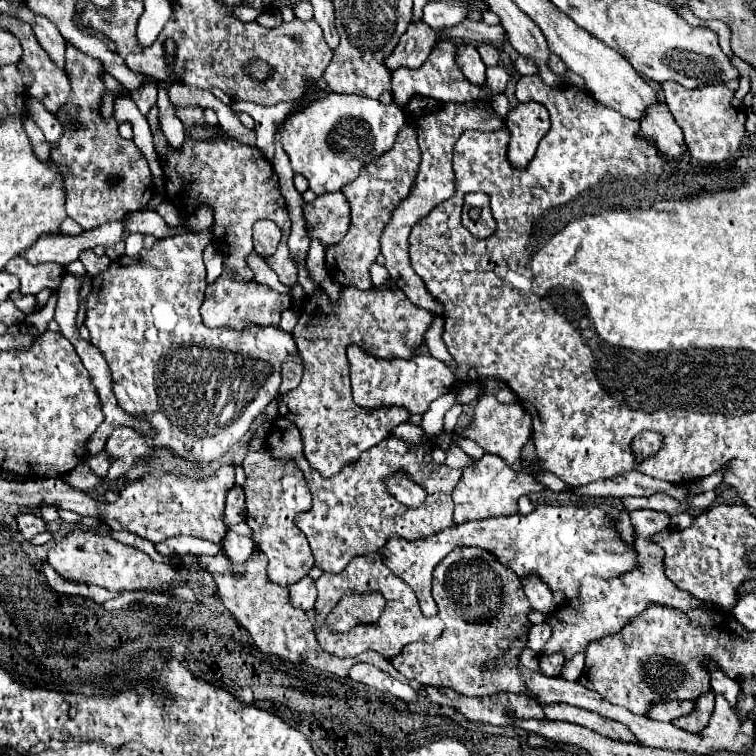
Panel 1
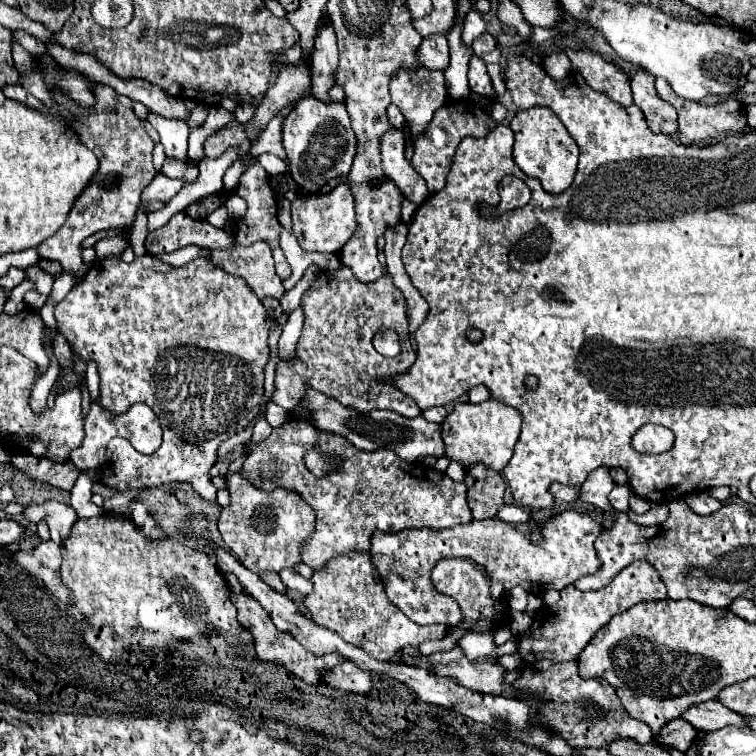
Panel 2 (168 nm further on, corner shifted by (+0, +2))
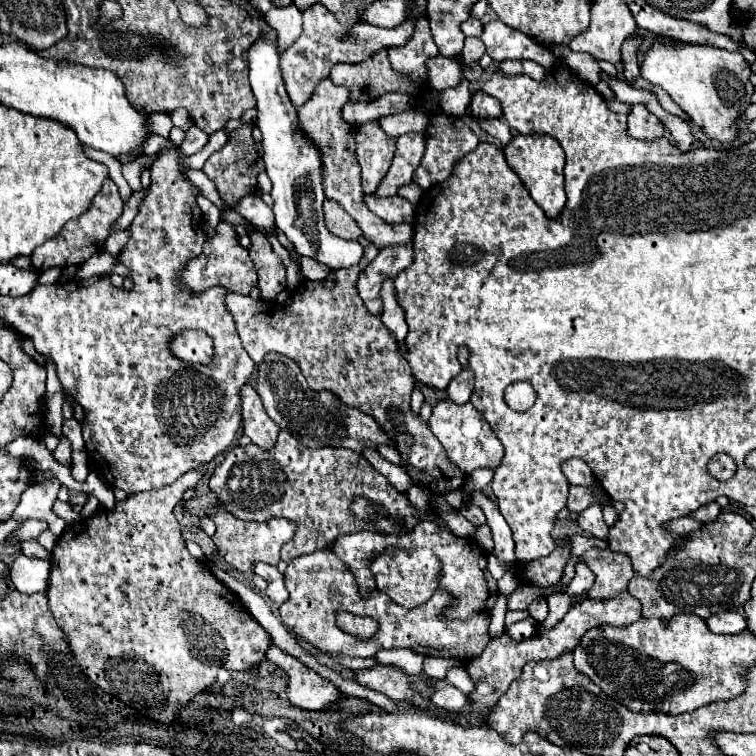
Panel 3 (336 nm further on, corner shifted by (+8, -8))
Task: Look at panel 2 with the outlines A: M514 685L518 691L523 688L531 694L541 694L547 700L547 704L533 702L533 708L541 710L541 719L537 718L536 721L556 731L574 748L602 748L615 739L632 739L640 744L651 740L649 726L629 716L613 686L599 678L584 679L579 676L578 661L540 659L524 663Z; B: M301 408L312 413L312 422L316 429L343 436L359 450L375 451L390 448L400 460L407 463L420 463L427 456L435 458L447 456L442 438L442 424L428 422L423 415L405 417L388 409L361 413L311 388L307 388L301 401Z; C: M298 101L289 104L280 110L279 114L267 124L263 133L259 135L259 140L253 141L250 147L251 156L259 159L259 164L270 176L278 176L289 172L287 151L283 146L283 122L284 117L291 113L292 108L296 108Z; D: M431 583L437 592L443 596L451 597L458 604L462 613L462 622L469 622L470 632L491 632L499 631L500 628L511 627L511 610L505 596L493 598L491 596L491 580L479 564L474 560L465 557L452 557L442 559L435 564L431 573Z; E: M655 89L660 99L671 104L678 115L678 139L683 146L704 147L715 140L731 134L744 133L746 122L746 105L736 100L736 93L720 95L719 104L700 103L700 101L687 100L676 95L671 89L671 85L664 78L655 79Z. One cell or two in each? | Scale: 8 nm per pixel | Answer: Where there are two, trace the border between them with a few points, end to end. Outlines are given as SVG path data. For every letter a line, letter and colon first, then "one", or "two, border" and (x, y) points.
A: one
B: one
C: two, border (257, 157), (263, 152), (273, 153), (288, 169)
D: one
E: one

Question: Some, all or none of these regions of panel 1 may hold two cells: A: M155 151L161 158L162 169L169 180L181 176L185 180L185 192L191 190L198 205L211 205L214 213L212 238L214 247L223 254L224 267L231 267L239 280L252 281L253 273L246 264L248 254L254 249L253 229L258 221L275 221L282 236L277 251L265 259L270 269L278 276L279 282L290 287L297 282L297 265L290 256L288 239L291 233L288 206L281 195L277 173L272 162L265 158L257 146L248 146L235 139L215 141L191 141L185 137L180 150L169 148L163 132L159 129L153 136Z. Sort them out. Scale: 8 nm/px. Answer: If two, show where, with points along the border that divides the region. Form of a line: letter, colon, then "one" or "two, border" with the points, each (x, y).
A: one

